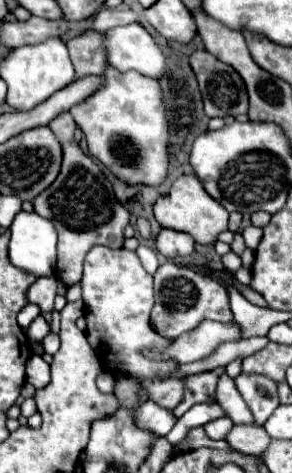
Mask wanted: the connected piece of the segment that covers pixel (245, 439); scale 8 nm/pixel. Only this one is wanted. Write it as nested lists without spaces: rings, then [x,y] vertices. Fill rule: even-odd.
[[[235,425],[227,435],[227,443],[241,453],[263,457],[271,443],[271,437],[259,425]]]

